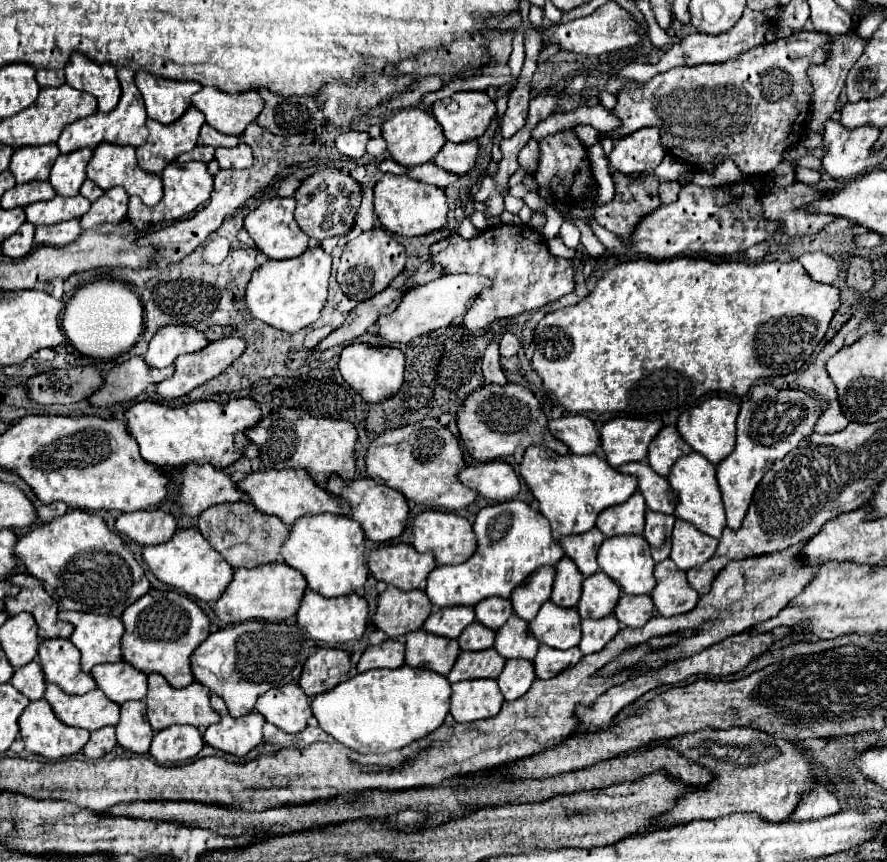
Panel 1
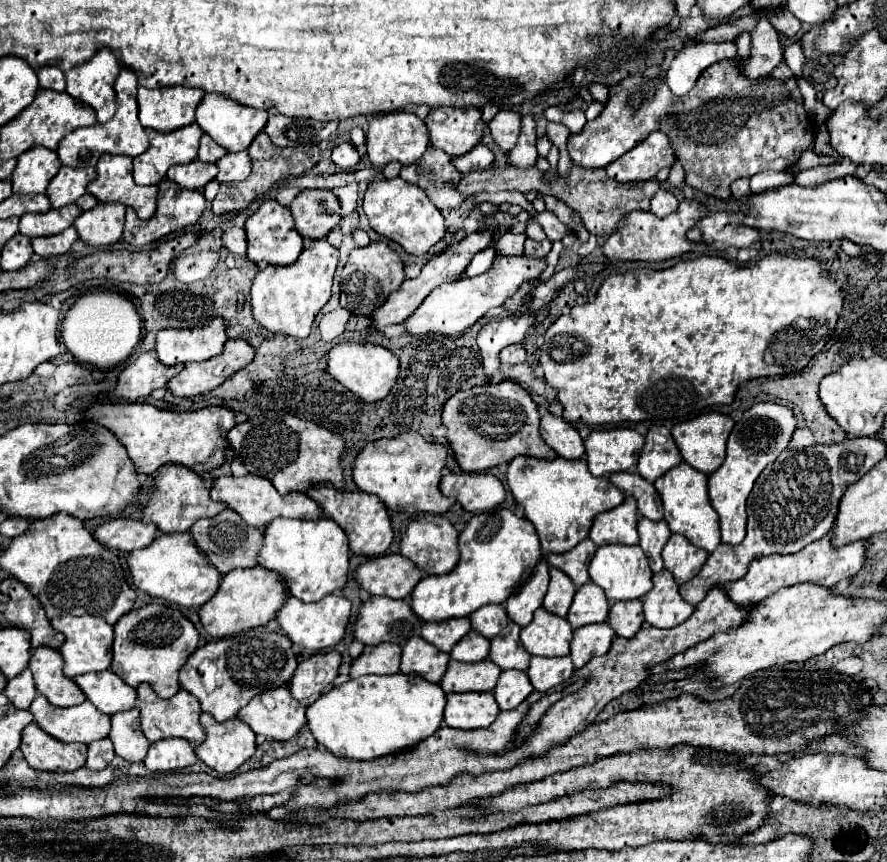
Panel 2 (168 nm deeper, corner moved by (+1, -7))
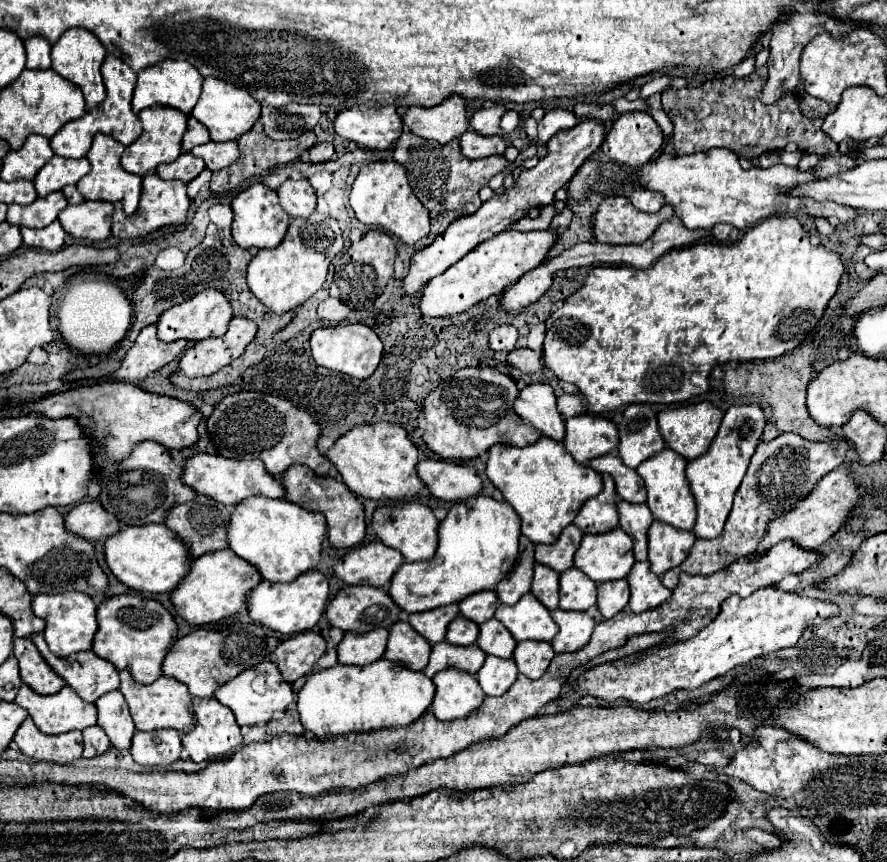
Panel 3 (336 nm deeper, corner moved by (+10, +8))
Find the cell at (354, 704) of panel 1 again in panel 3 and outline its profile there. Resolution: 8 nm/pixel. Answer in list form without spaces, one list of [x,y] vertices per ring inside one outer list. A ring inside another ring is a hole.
[[[384,658],[368,666],[336,664],[310,674],[298,692],[300,722],[318,740],[346,736],[352,732],[372,732],[380,728],[404,728],[416,722],[434,700],[434,682],[424,672],[388,662]]]

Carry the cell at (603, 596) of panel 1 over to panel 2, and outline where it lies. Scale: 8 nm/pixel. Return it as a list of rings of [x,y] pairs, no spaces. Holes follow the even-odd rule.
[[[585,583],[577,589],[567,621],[571,627],[583,627],[591,623],[603,623],[609,613],[609,601],[605,599],[605,593],[601,587],[595,587],[595,583]]]

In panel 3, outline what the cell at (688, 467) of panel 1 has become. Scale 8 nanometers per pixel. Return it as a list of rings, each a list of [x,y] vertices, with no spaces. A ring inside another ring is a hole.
[[[664,448],[658,456],[644,460],[636,468],[646,484],[646,490],[648,490],[646,504],[652,510],[654,518],[680,530],[692,530],[696,524],[696,504],[694,504],[694,496],[690,492],[690,484],[686,478],[686,464],[688,460],[684,456],[676,454],[670,448]]]

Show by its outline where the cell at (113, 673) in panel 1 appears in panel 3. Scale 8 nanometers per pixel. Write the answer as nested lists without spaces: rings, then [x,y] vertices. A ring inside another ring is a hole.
[[[40,634],[32,636],[32,640],[38,646],[44,660],[56,670],[56,674],[62,676],[66,684],[74,688],[86,702],[96,702],[102,694],[118,690],[120,686],[118,670],[108,660],[96,656],[92,650],[78,652],[76,656],[70,658],[58,658],[48,650]]]

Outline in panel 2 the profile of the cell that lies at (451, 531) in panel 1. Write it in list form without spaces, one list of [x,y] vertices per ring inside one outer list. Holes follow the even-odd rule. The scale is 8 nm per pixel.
[[[423,515],[421,519],[413,519],[407,525],[401,537],[401,555],[413,561],[427,575],[443,575],[443,573],[449,573],[459,561],[457,539],[459,539],[459,533],[451,525],[451,521],[447,521],[441,515]]]

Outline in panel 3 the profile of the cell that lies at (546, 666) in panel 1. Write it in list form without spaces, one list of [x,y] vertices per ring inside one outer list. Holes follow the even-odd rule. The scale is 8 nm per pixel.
[[[526,640],[526,642],[518,642],[512,658],[522,674],[526,674],[528,678],[540,678],[548,668],[550,660],[554,658],[554,654],[556,652],[550,642]]]

